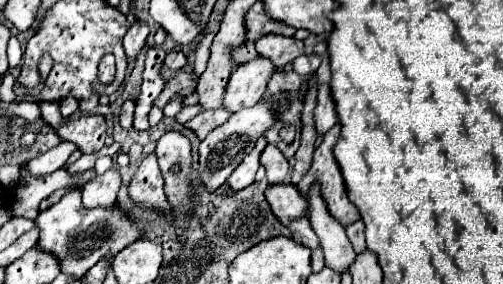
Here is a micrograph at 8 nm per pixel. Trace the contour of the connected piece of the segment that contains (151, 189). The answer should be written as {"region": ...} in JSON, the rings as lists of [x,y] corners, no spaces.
{"region":[[[151,153],[147,155],[135,175],[129,181],[129,197],[133,205],[139,207],[155,207],[161,213],[169,211],[169,203],[165,193],[163,193],[163,177],[157,165],[157,155]]]}

